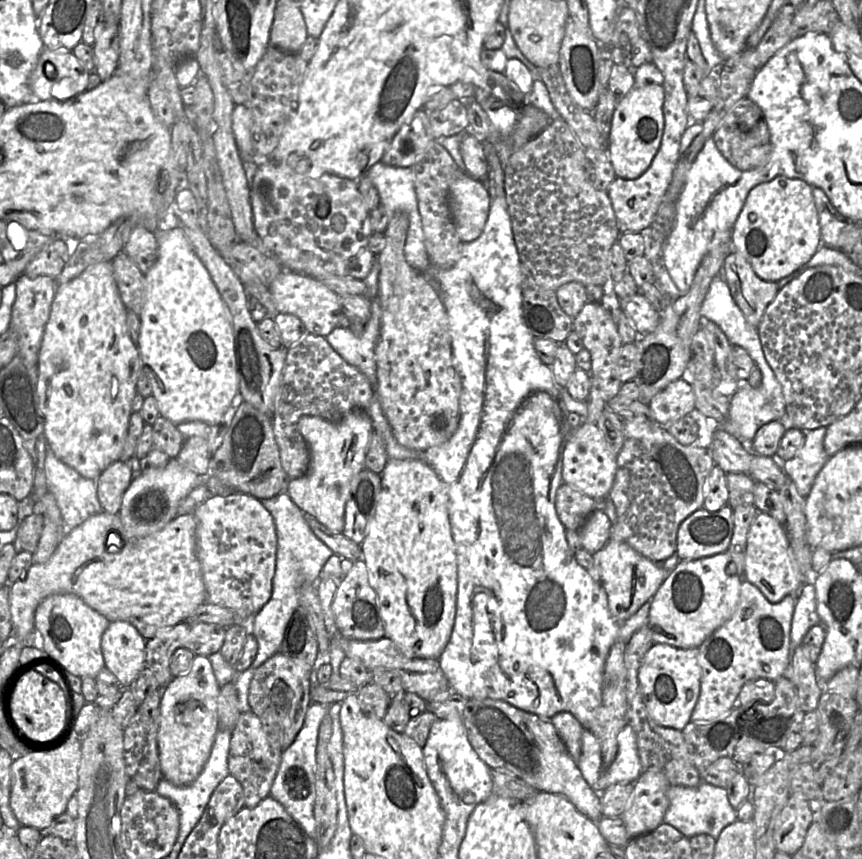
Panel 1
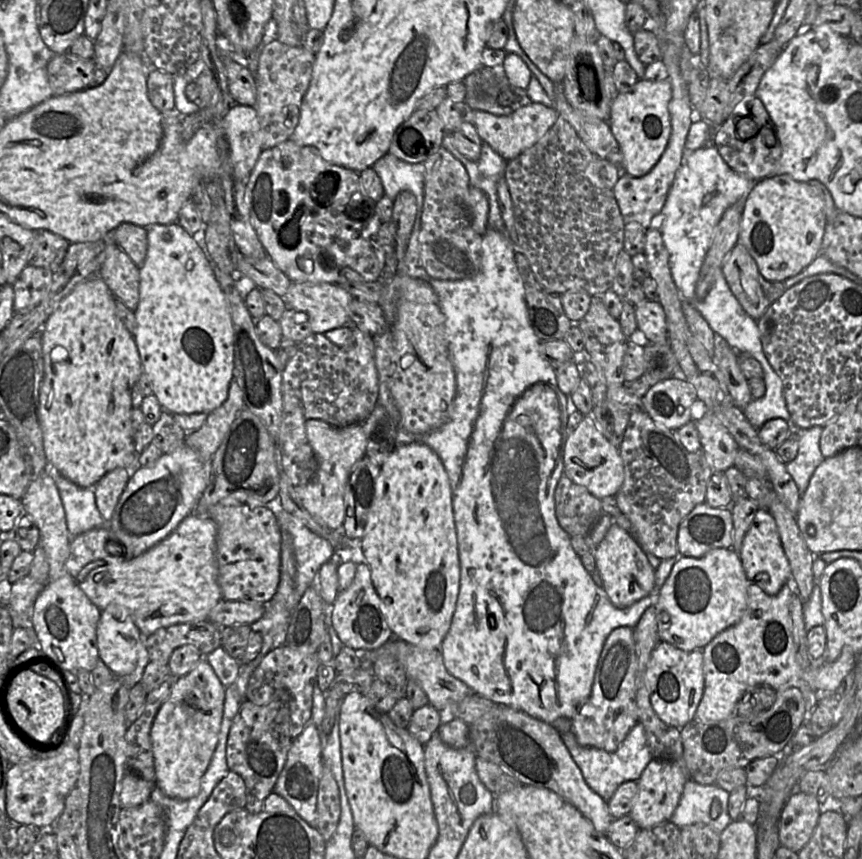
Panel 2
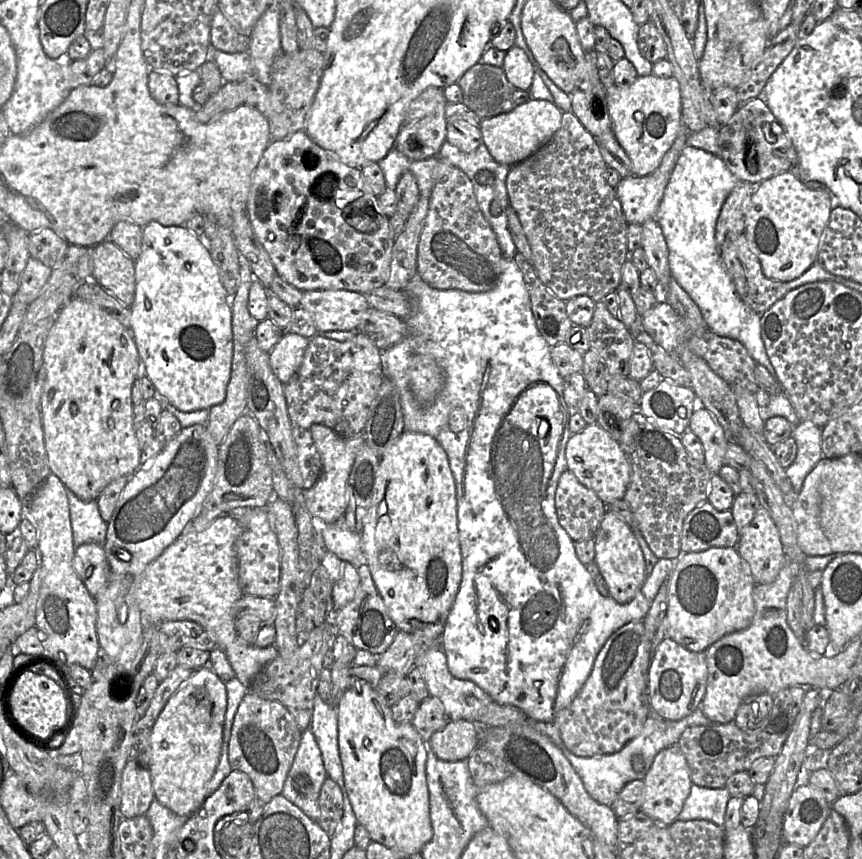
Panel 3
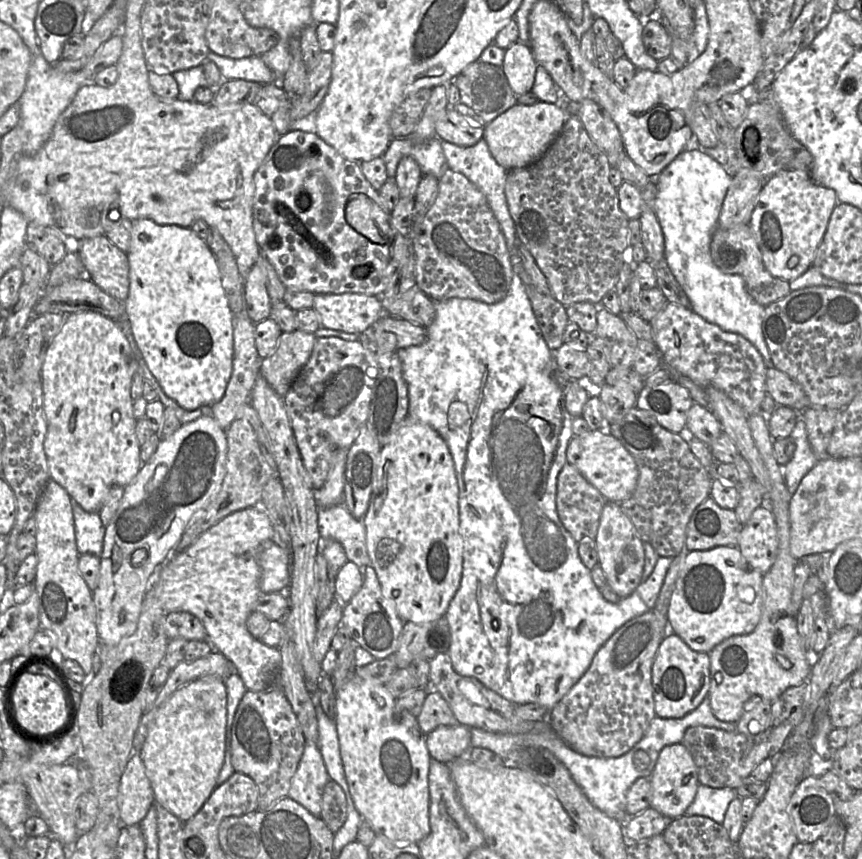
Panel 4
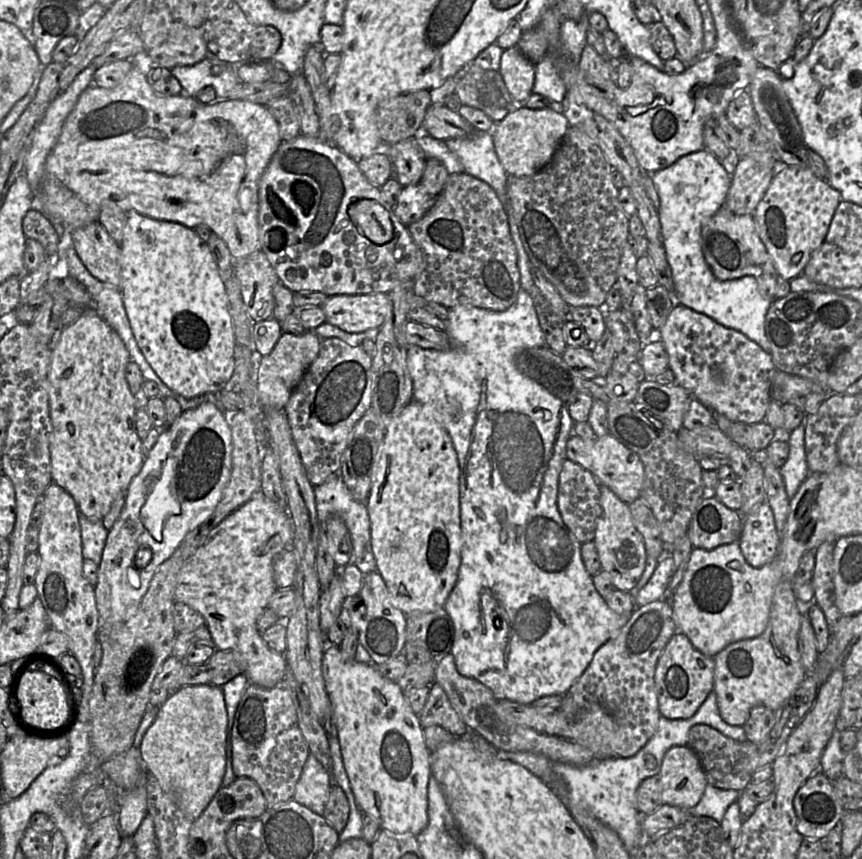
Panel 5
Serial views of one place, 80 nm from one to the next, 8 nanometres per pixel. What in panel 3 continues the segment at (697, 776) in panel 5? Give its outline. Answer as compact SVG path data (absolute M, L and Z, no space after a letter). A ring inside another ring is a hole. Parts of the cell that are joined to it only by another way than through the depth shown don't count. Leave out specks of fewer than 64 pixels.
M672 745L658 752L643 781L645 792L640 811L657 823L669 826L677 820L693 785L689 765L679 745Z

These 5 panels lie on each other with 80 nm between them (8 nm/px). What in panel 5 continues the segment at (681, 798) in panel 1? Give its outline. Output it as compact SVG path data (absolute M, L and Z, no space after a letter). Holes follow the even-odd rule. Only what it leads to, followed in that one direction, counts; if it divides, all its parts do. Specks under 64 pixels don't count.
M708 783L700 802L689 812L694 816L711 817L721 823L729 806L738 801L740 795L738 790L724 790Z

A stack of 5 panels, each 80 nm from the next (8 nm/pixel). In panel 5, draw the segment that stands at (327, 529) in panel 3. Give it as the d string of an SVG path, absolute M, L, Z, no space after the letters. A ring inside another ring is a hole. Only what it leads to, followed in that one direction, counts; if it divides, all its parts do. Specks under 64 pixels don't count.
M339 472L330 475L324 483L314 486L317 518L325 525L331 516L340 517L346 524L352 542L352 563L365 575L377 570L376 560L371 546L370 519L366 503L357 501L345 485Z

